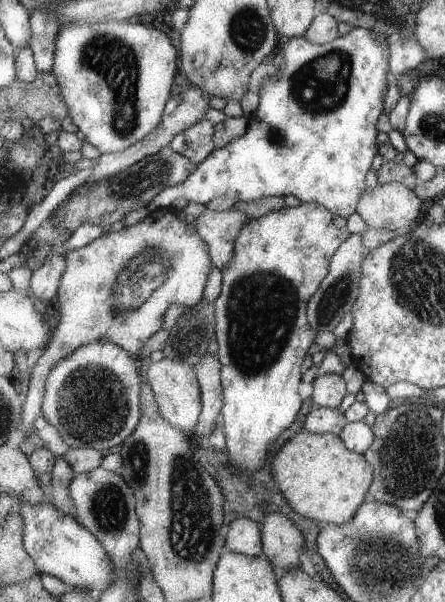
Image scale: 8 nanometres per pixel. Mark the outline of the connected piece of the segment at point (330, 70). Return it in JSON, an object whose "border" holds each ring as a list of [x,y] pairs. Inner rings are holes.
{"border":[[[353,28],[348,34],[340,36],[338,39],[331,41],[329,44],[314,44],[307,40],[304,36],[289,38],[287,43],[283,43],[278,47],[278,52],[284,59],[284,65],[280,67],[280,78],[265,77],[260,86],[260,104],[256,108],[256,112],[250,118],[250,125],[246,135],[231,141],[226,147],[216,148],[209,158],[201,163],[194,170],[190,177],[177,186],[169,187],[162,193],[159,193],[148,206],[150,212],[171,208],[172,203],[176,199],[187,199],[188,202],[196,202],[208,205],[213,199],[219,197],[231,197],[235,201],[258,201],[264,197],[282,198],[288,195],[294,195],[300,202],[310,202],[313,204],[323,205],[328,208],[334,215],[340,215],[343,218],[350,217],[357,212],[361,197],[366,191],[366,175],[372,169],[372,163],[378,155],[378,145],[376,145],[376,137],[378,137],[378,119],[382,115],[384,109],[384,94],[386,87],[390,84],[393,75],[389,69],[389,61],[391,58],[391,45],[394,38],[387,37],[386,42],[382,42],[379,37],[384,36],[376,32],[364,29]]]}

